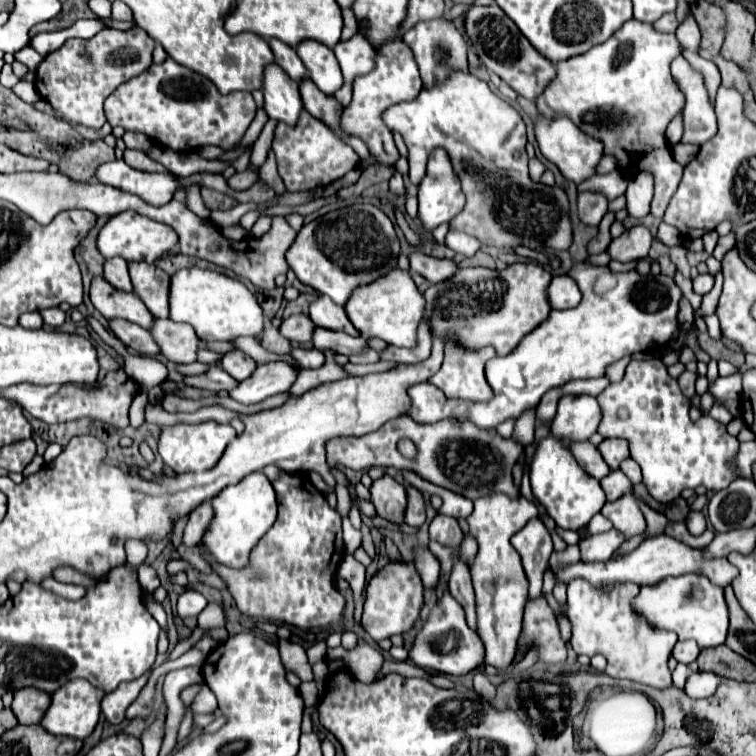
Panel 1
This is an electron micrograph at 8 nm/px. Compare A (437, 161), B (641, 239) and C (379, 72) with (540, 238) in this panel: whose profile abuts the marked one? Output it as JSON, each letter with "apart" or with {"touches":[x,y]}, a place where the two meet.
{"A":{"touches":[455,172]},"B":"apart","C":{"touches":[393,105]}}

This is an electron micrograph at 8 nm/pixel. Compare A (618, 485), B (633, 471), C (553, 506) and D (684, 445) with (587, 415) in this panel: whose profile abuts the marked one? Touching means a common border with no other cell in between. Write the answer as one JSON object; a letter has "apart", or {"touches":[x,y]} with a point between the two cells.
{"A":"apart","B":"apart","C":{"touches":[560,438]},"D":{"touches":[602,412]}}

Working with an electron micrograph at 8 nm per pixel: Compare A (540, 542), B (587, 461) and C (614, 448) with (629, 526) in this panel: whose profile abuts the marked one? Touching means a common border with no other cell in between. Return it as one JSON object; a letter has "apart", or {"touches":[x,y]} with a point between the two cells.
{"A":"apart","B":"apart","C":"apart"}

